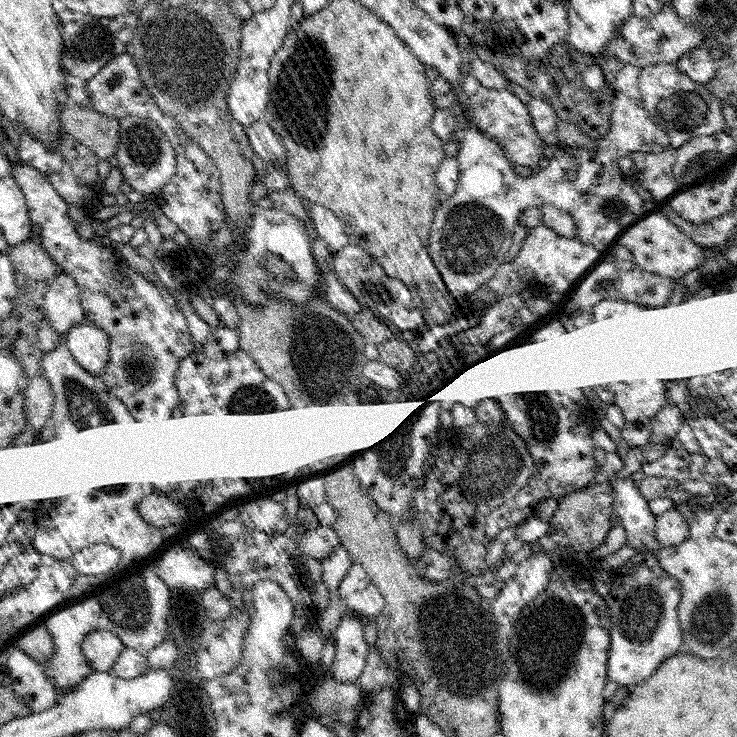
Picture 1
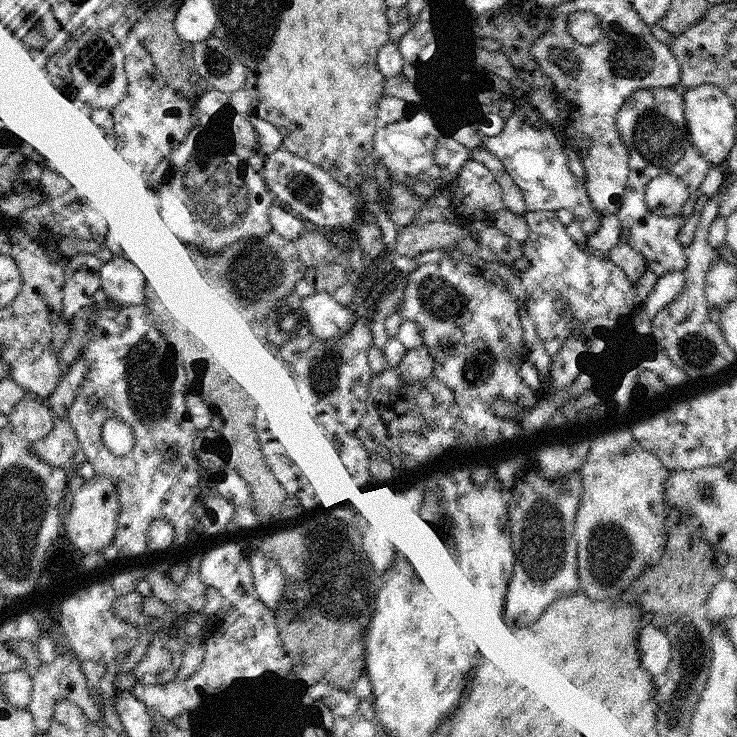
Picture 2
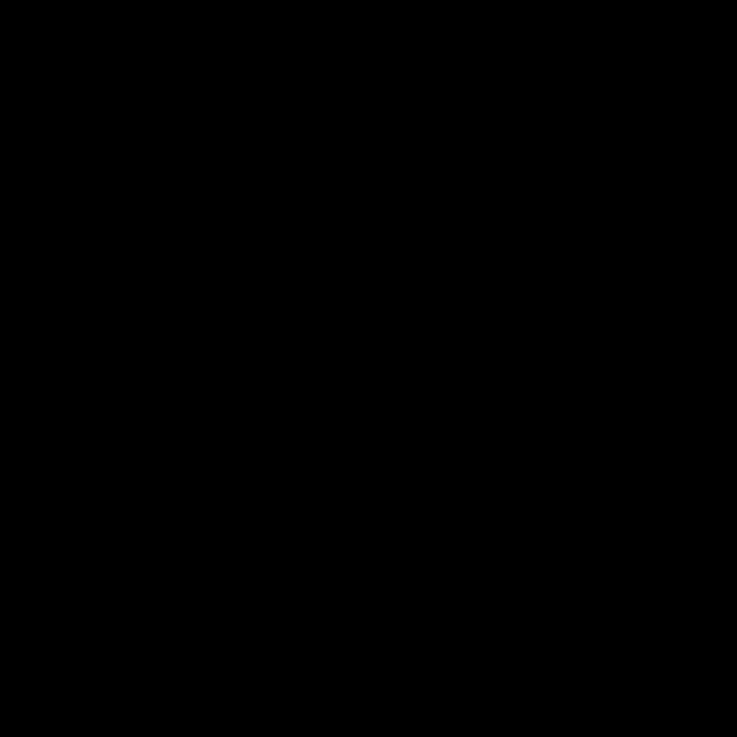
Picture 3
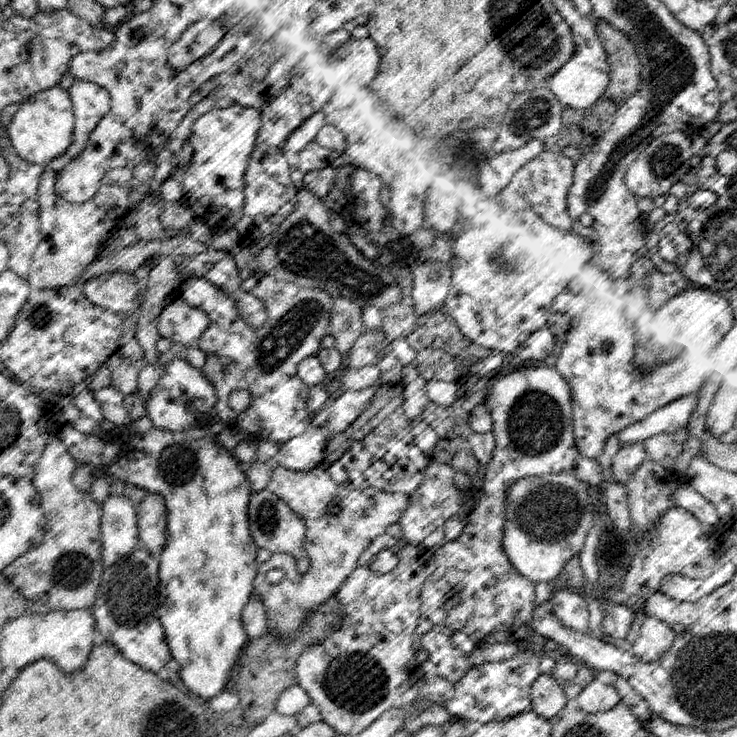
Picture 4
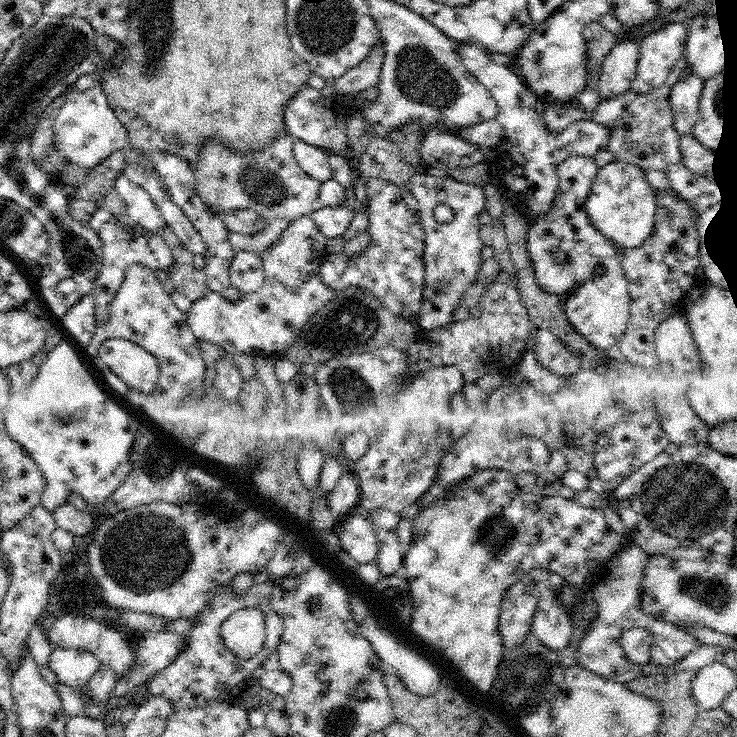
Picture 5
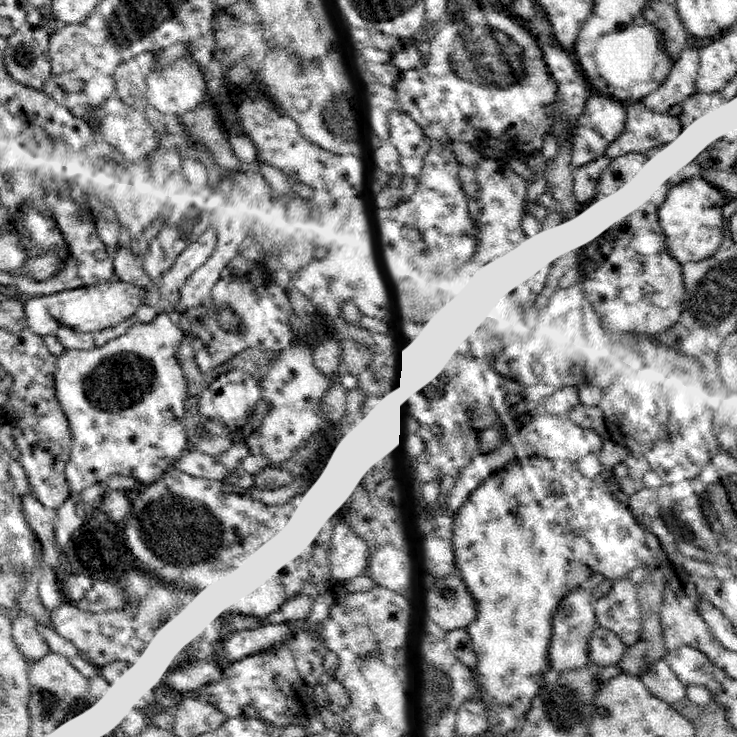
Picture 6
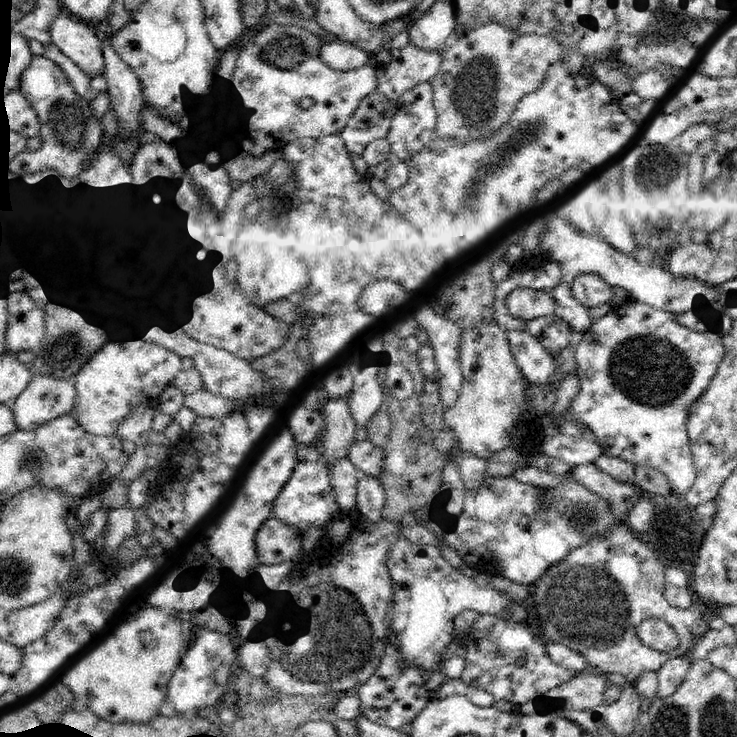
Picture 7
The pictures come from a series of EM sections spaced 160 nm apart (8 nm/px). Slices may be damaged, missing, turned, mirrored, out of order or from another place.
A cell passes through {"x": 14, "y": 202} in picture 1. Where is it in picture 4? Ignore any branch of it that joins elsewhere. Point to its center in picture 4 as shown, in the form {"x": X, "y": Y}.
{"x": 597, "y": 360}

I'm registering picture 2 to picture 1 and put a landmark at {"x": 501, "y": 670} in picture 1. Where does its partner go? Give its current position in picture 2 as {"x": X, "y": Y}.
{"x": 365, "y": 597}

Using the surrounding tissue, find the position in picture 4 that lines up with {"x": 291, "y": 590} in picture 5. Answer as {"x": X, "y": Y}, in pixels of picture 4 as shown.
{"x": 410, "y": 556}

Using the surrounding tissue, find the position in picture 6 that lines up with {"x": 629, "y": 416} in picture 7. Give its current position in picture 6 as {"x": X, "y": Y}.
{"x": 136, "y": 428}

